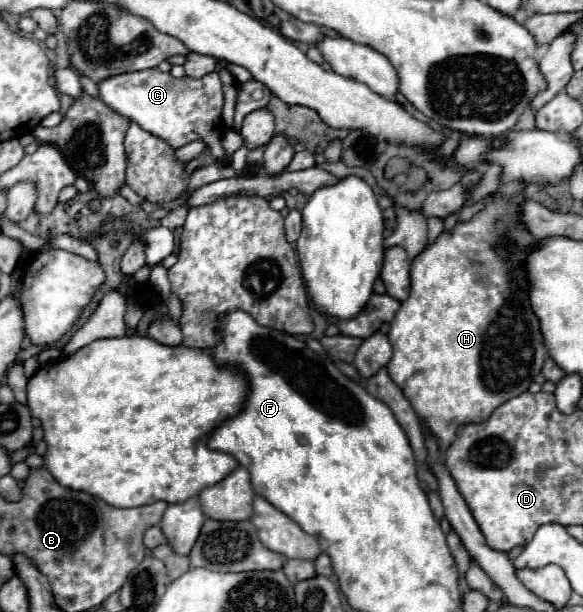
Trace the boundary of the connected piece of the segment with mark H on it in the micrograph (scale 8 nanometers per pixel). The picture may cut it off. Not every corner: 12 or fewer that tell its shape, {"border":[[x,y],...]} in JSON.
{"border":[[521,181],[411,263],[389,377],[443,453],[547,359]]}

